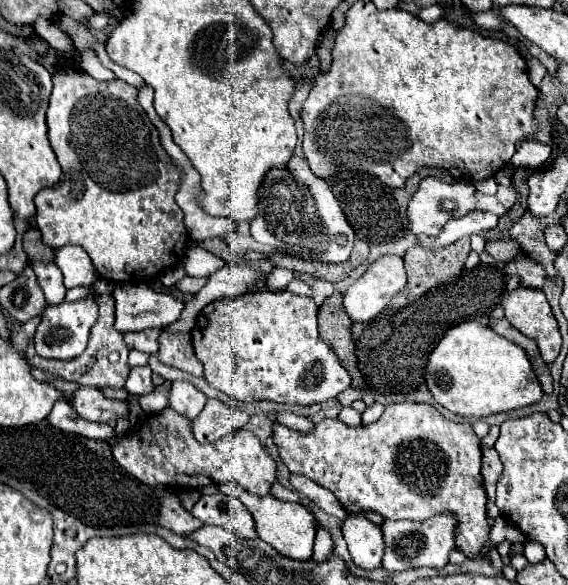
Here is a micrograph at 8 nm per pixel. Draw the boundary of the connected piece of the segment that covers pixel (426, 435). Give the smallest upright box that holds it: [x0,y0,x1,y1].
[273,402,491,560]

